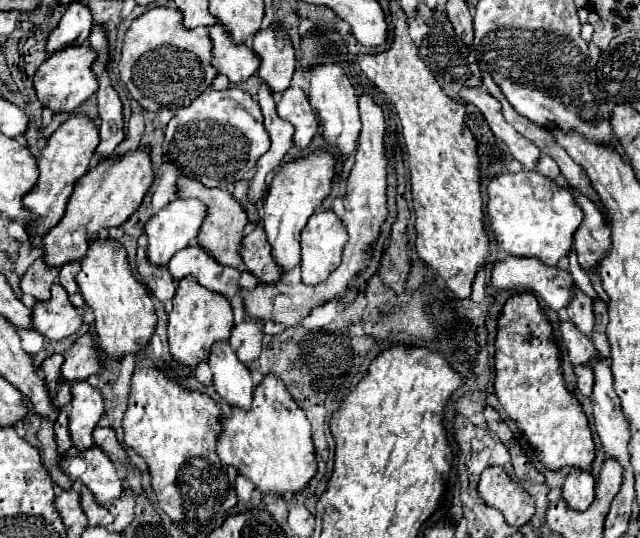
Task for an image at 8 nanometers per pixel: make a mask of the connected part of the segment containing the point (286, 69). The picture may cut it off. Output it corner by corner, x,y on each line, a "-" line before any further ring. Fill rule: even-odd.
265,29
253,37
253,51
259,57
257,77
273,91
283,93
295,71
295,51
289,35
281,29

